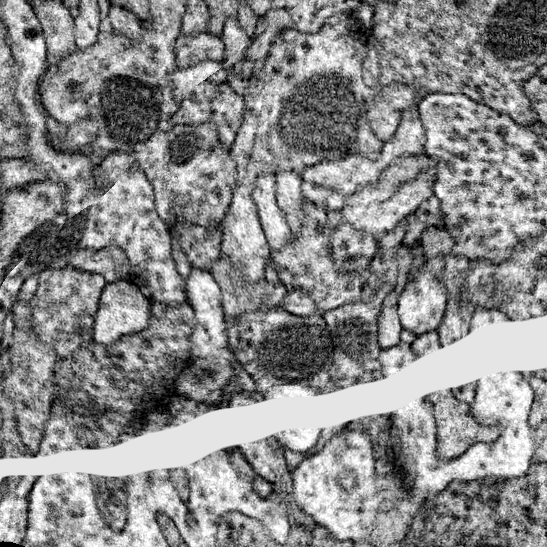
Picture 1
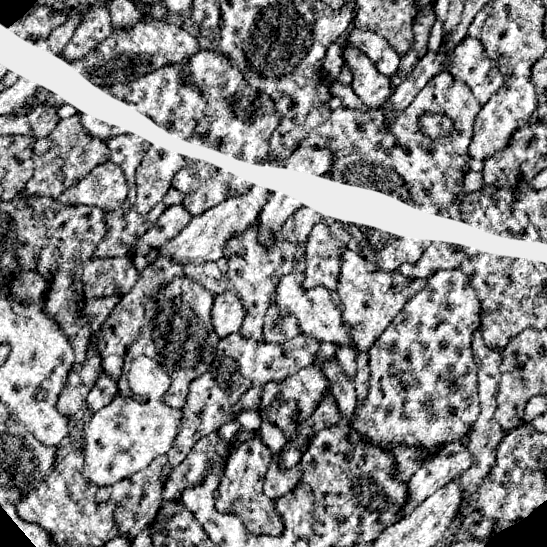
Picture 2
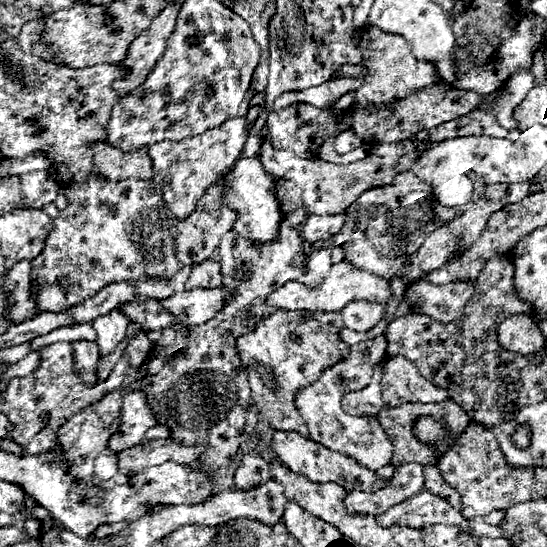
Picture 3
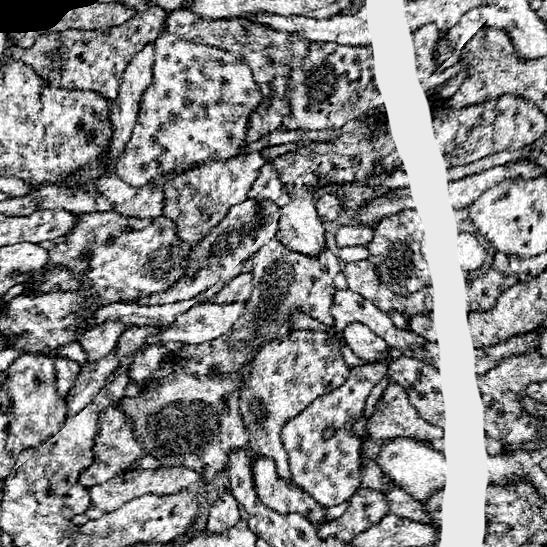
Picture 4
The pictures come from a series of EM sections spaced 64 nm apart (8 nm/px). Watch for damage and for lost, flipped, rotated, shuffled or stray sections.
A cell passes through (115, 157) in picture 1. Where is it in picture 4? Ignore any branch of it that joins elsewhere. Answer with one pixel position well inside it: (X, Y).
(290, 372)

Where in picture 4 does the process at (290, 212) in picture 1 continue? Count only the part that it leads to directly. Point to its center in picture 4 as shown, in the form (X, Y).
(238, 289)

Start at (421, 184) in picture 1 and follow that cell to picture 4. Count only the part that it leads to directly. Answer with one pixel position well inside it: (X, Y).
(300, 227)

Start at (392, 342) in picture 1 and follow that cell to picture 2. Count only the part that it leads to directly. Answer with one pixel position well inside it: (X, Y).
(251, 399)

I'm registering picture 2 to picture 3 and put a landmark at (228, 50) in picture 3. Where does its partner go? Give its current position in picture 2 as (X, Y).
(416, 400)

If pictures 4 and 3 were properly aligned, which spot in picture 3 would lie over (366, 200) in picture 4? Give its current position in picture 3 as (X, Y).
(336, 180)

